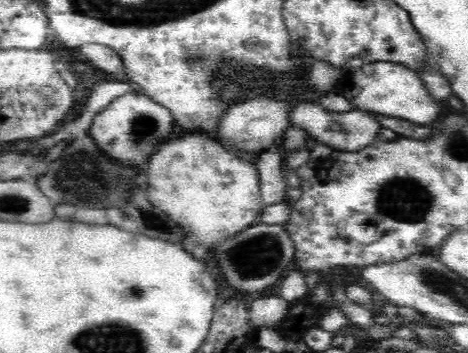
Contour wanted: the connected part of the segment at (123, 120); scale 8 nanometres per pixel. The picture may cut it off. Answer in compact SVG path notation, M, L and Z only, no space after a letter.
M139 90L116 98L95 114L89 136L103 156L112 156L112 160L118 164L142 170L142 166L146 166L148 162L148 156L154 154L170 138L175 124L168 109Z

